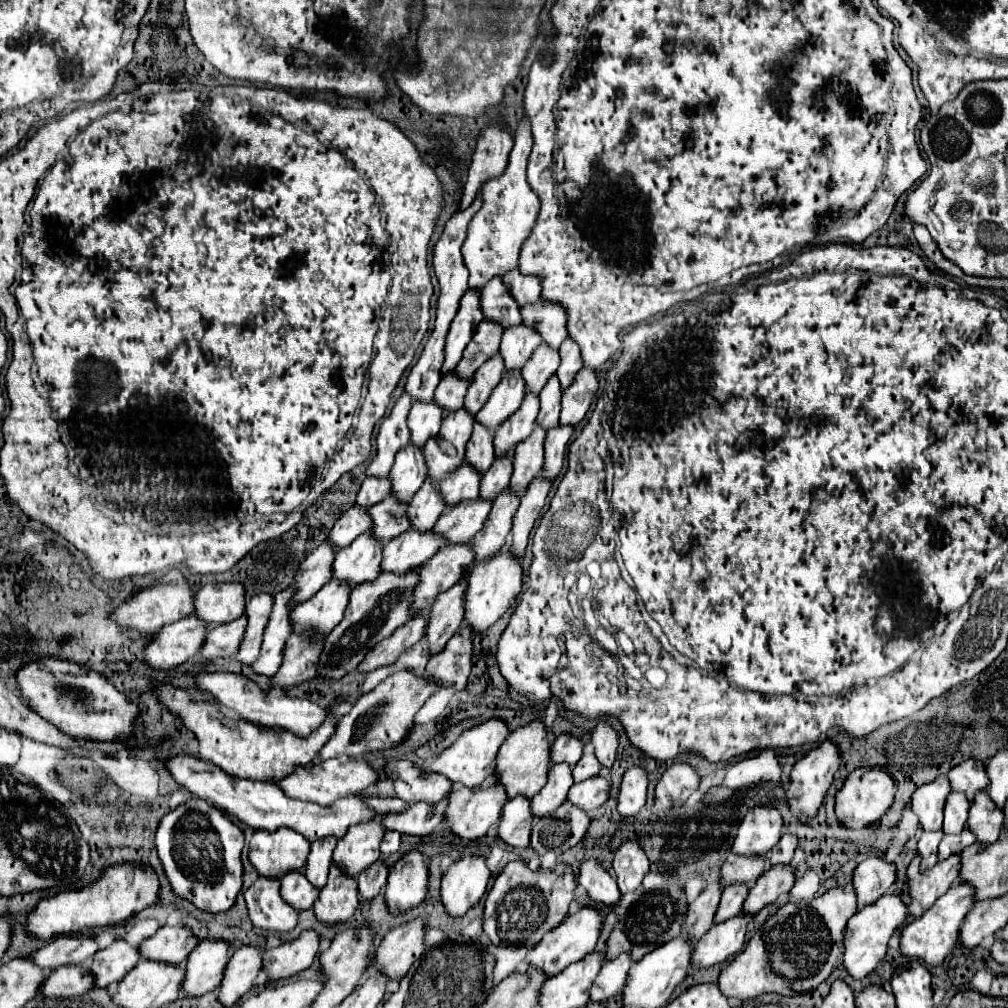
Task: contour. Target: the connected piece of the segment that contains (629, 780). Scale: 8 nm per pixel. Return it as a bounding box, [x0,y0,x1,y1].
[617,766,647,818]

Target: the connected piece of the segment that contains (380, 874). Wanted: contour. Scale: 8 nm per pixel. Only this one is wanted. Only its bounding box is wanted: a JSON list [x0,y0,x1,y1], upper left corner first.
[357,862,389,902]

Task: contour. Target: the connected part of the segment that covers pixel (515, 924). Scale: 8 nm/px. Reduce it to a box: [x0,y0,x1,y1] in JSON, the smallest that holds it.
[483,860,575,948]

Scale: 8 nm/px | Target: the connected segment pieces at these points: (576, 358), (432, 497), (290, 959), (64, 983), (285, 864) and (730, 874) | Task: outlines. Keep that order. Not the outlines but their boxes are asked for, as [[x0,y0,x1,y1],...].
[[557,338,583,390],[409,480,445,530],[263,930,319,984],[39,966,93,998],[249,828,309,880],[721,854,769,886]]

